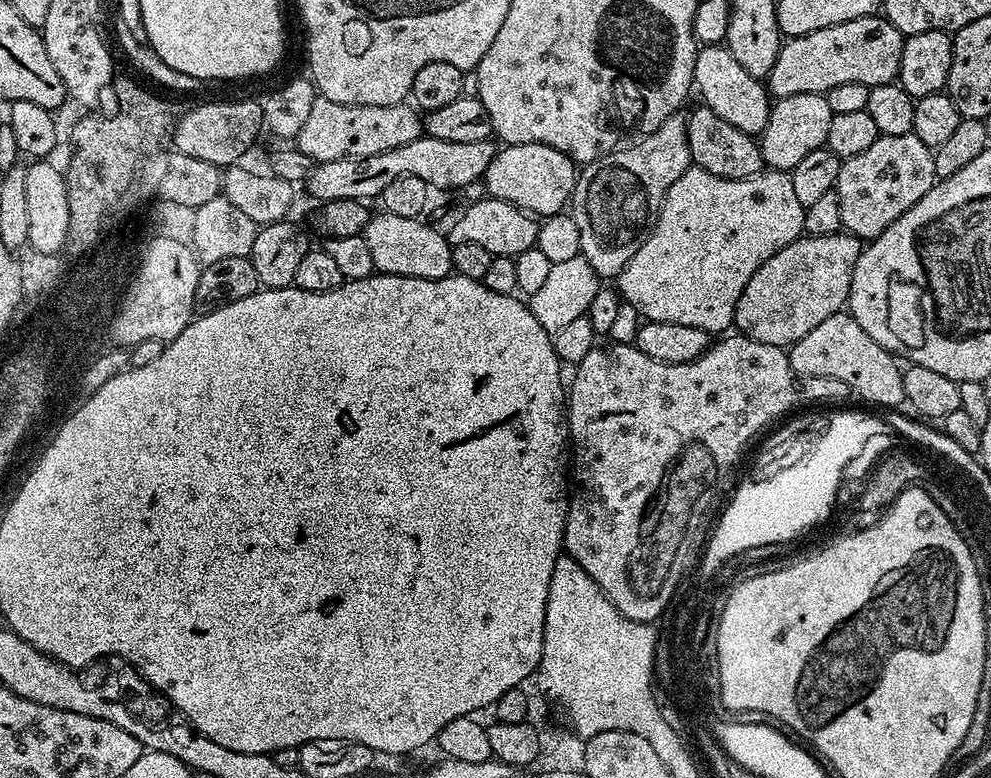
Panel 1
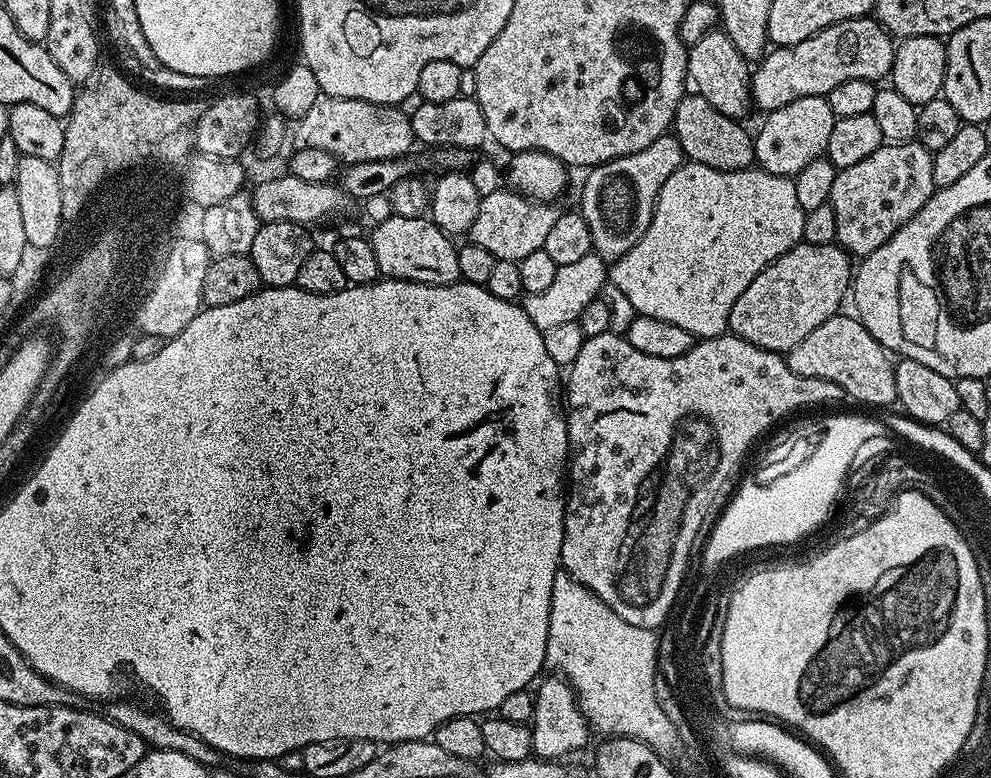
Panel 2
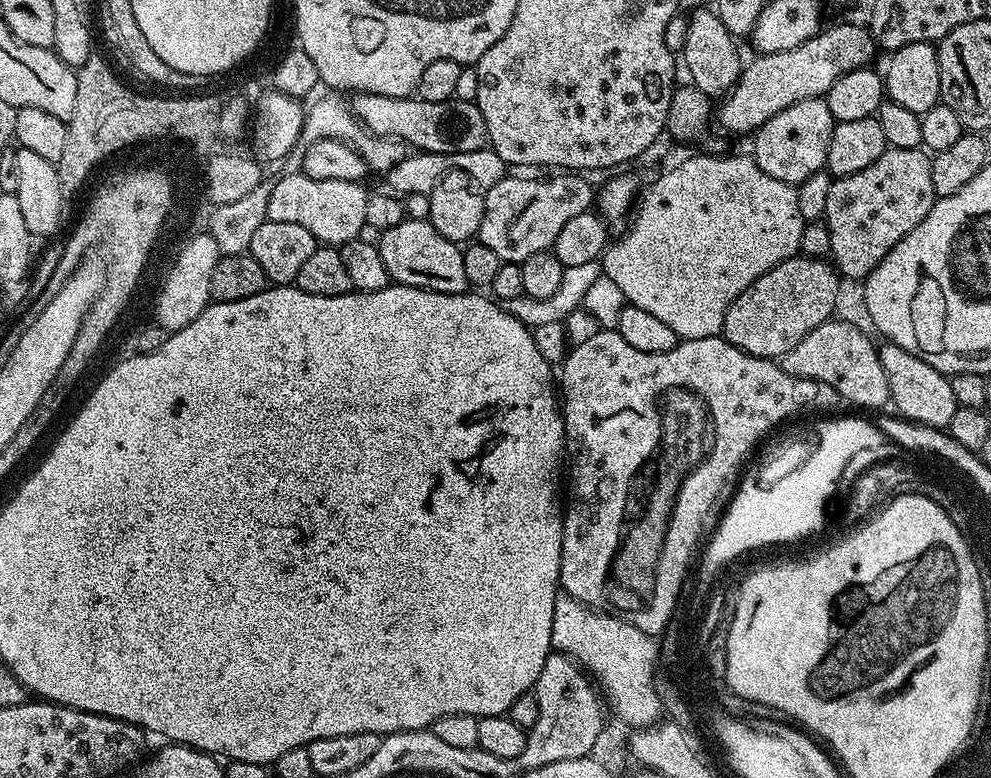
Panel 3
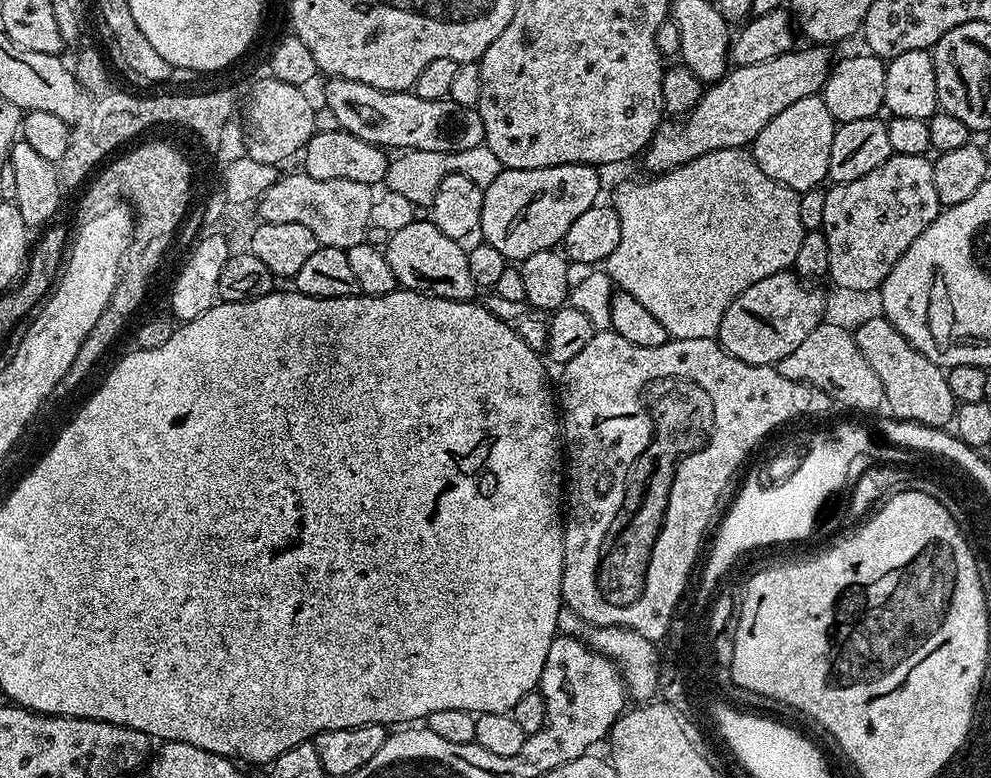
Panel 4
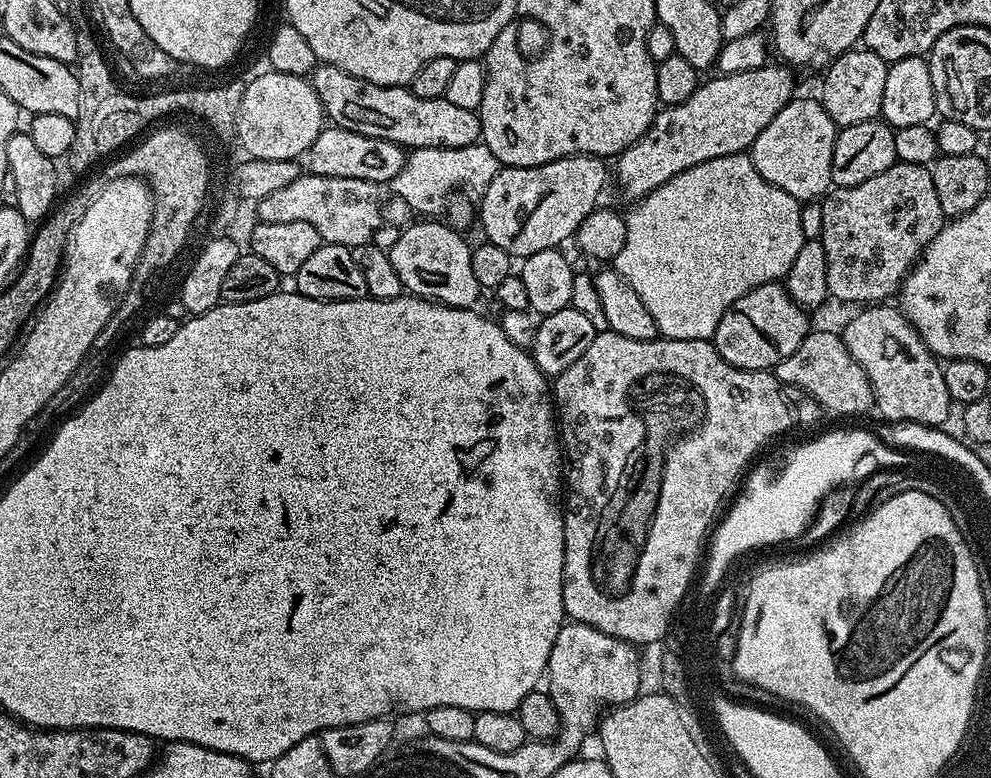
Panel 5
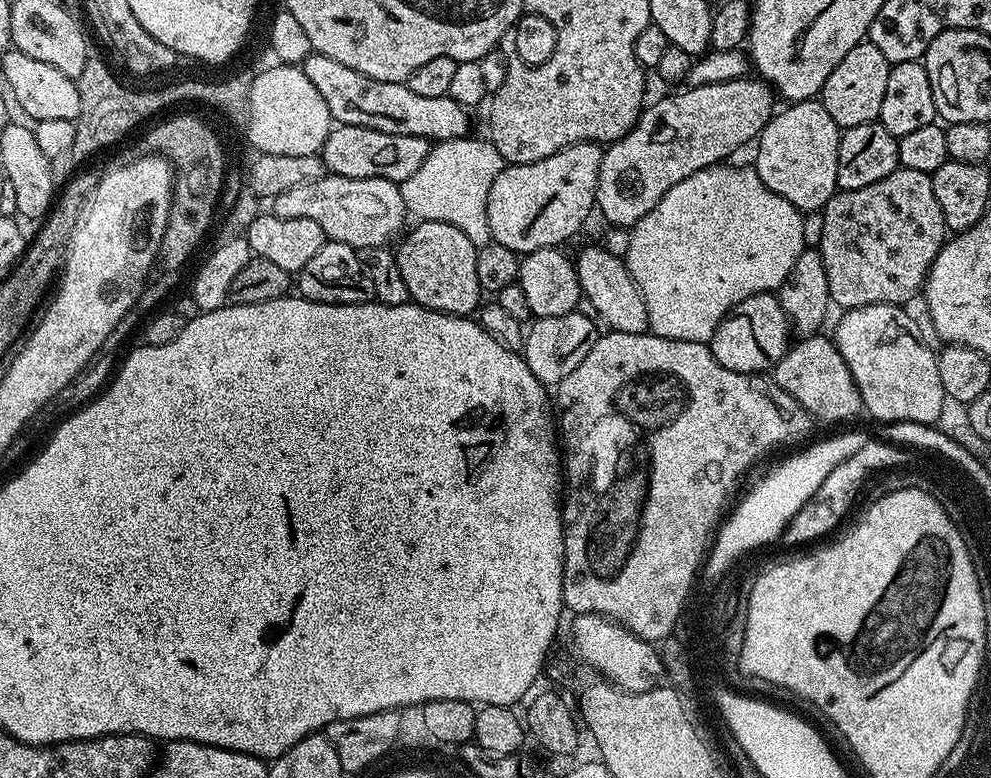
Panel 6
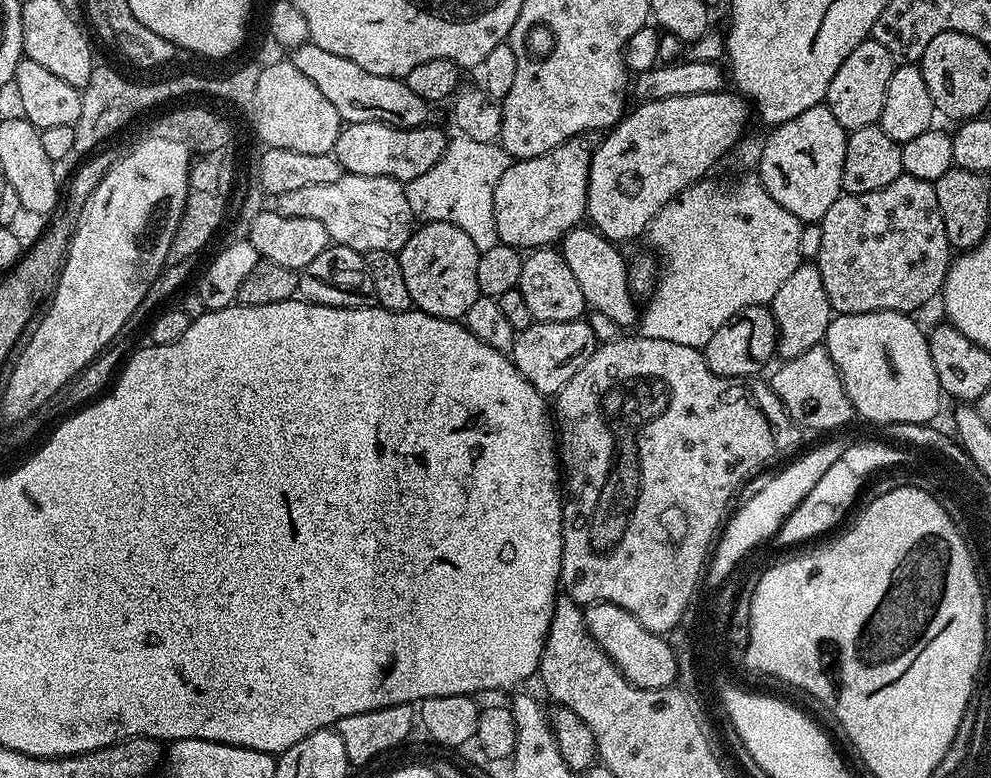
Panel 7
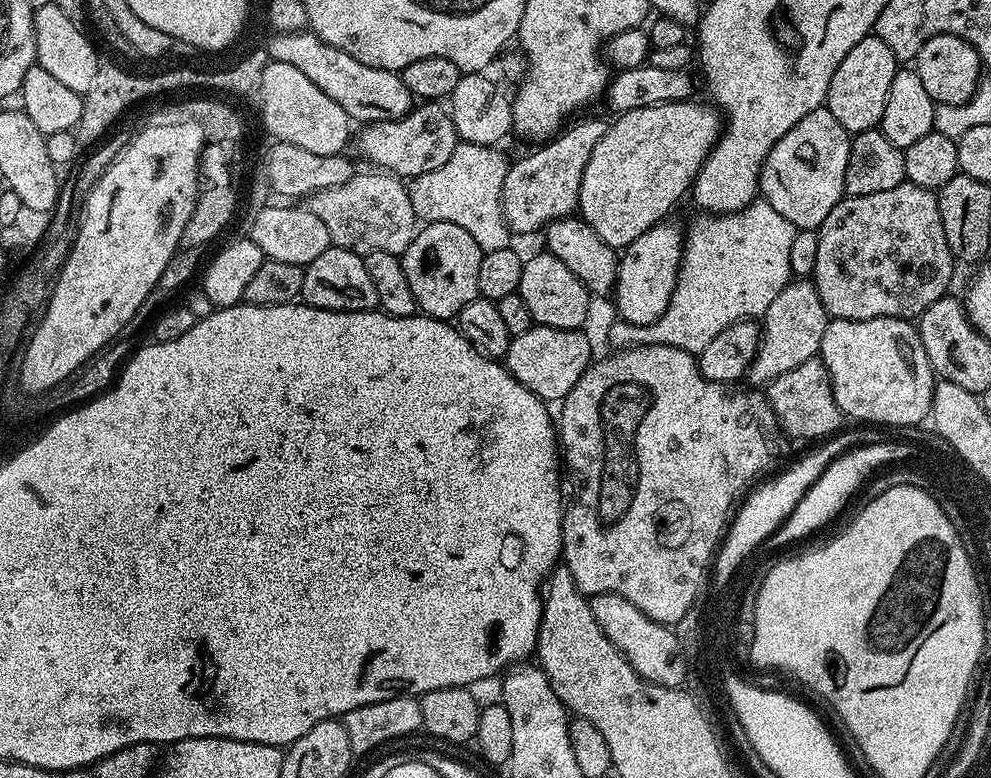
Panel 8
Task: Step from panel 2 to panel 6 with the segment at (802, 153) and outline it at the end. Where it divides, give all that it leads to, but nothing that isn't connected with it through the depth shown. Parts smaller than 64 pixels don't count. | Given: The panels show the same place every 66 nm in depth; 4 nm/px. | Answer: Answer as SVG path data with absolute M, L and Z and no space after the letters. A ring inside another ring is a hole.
M819 99L797 100L784 106L777 111L769 120L765 128L760 131L755 141L756 161L754 167L758 178L766 182L774 194L782 194L786 202L790 202L802 214L819 213L830 202L830 198L836 195L838 189L838 146L840 145L840 134L842 129L826 114L826 106Z

